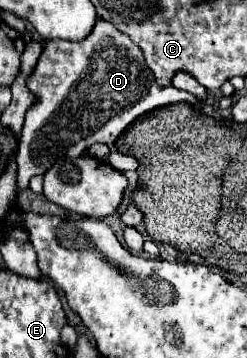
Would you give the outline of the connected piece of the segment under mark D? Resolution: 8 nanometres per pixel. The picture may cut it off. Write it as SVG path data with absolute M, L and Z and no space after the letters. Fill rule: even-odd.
M102 19L92 29L92 35L84 41L46 41L34 71L28 75L26 87L34 93L34 105L26 113L16 155L18 189L26 189L32 175L44 175L60 157L80 157L92 143L114 143L116 135L120 135L132 121L156 107L178 101L198 101L194 95L176 87L160 87L144 63L142 51L112 23Z

